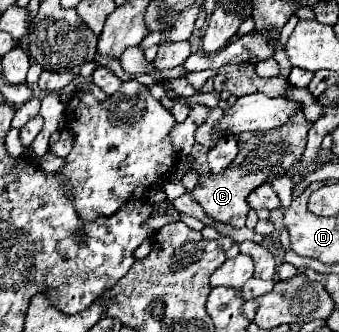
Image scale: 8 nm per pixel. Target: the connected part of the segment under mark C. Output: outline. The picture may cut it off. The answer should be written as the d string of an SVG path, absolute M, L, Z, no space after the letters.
M296 113L286 125L274 129L274 131L262 131L262 133L240 133L238 135L238 147L240 153L234 159L234 163L222 173L222 175L202 175L200 185L192 191L194 199L202 205L208 217L230 223L232 227L244 227L246 215L250 211L246 197L262 183L270 181L270 177L284 175L290 171L290 167L300 161L304 149L306 149L306 137L310 131L310 121L304 117L304 113Z

